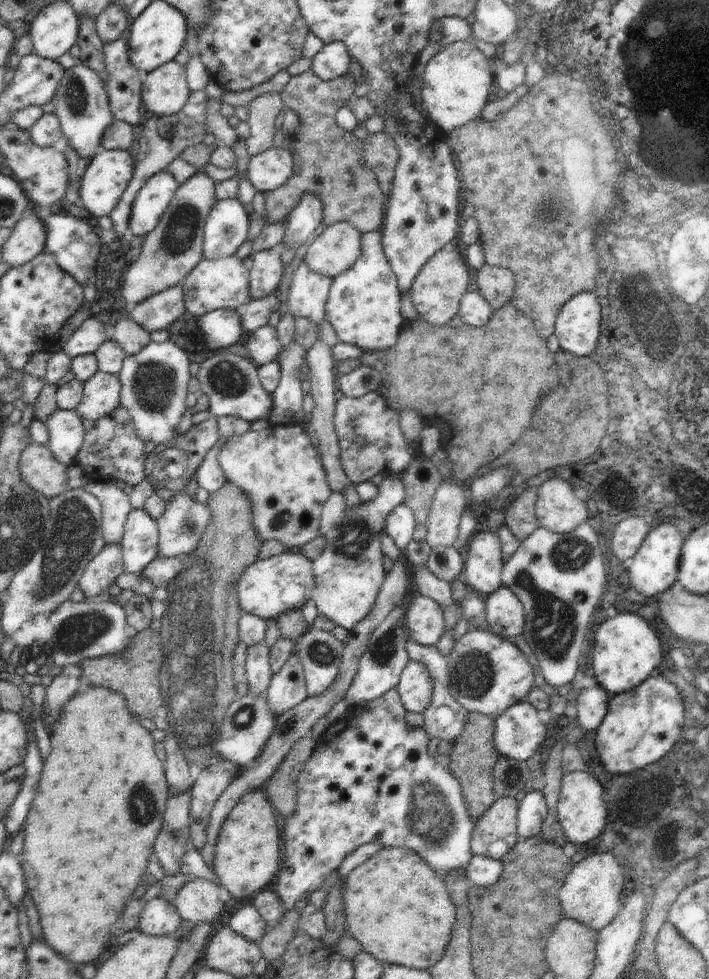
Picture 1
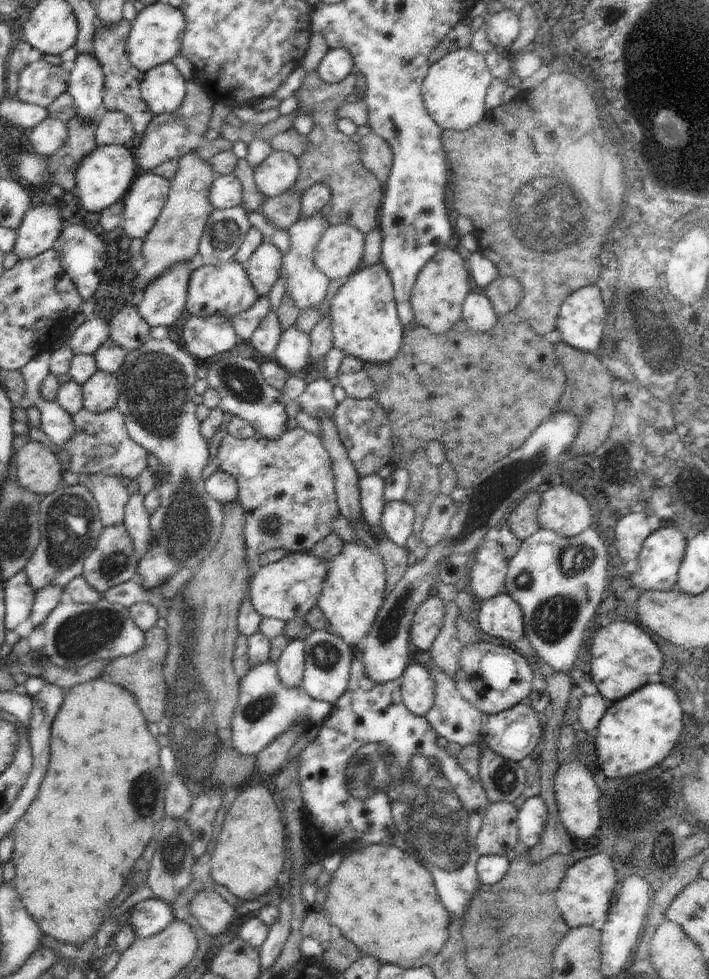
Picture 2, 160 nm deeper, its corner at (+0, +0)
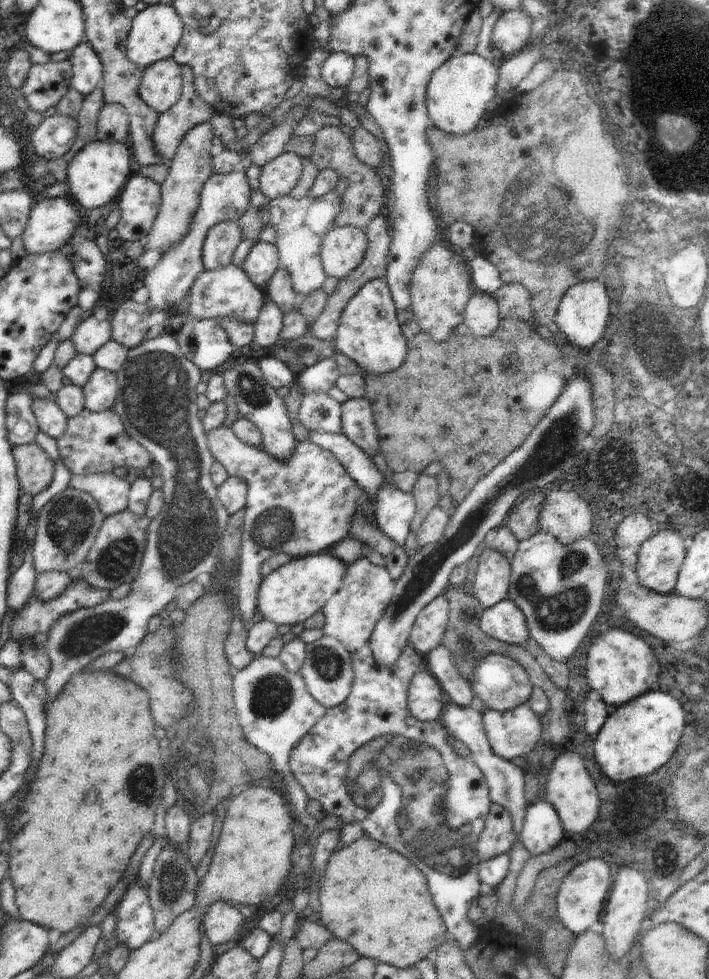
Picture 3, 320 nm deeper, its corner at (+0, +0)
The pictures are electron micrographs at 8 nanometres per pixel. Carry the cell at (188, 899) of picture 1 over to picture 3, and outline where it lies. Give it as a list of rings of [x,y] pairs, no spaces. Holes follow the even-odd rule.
[[[218,901],[212,904],[203,919],[204,930],[211,946],[220,946],[236,938],[246,919],[234,904]]]

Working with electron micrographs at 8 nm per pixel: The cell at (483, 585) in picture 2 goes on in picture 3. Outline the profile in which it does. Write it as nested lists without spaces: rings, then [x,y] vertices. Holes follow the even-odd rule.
[[[489,546],[481,553],[472,584],[473,595],[485,609],[507,596],[511,579],[511,561]]]

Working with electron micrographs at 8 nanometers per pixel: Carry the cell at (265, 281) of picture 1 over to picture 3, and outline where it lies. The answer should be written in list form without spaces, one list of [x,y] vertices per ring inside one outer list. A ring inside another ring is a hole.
[[[256,240],[240,268],[257,287],[264,288],[279,266],[276,244]]]

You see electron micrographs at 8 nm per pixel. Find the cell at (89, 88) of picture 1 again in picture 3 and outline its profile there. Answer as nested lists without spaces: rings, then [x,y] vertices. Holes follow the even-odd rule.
[[[86,40],[82,41],[71,52],[73,75],[71,78],[71,88],[75,88],[84,96],[94,92],[100,86],[103,75],[103,64],[98,53]]]

